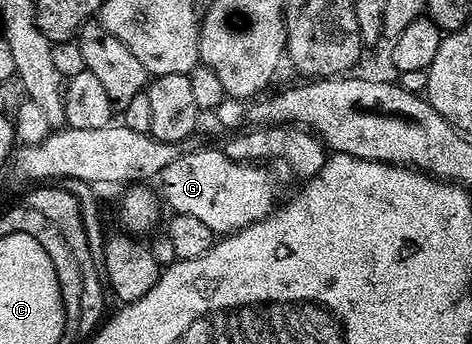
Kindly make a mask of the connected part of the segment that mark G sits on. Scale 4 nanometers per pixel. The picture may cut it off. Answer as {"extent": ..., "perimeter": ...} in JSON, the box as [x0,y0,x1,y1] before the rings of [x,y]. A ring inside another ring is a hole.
{"extent":[159,148,278,235],"perimeter":[[[190,148],[183,155],[179,155],[179,159],[174,159],[173,162],[167,163],[167,167],[163,167],[159,178],[159,196],[168,208],[170,205],[173,213],[191,215],[202,223],[207,223],[214,235],[228,235],[268,217],[278,204],[277,181],[269,169],[272,168],[261,163],[246,163],[244,160],[228,157],[220,148]]]}

